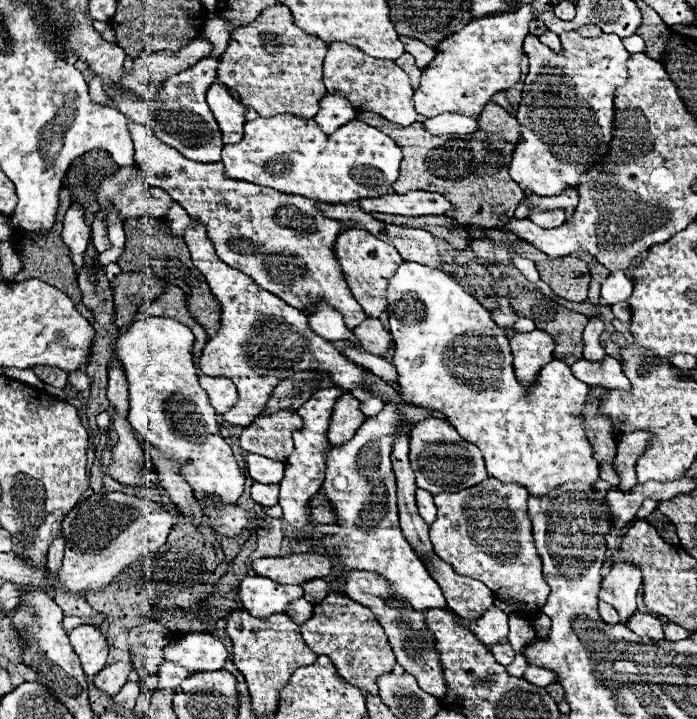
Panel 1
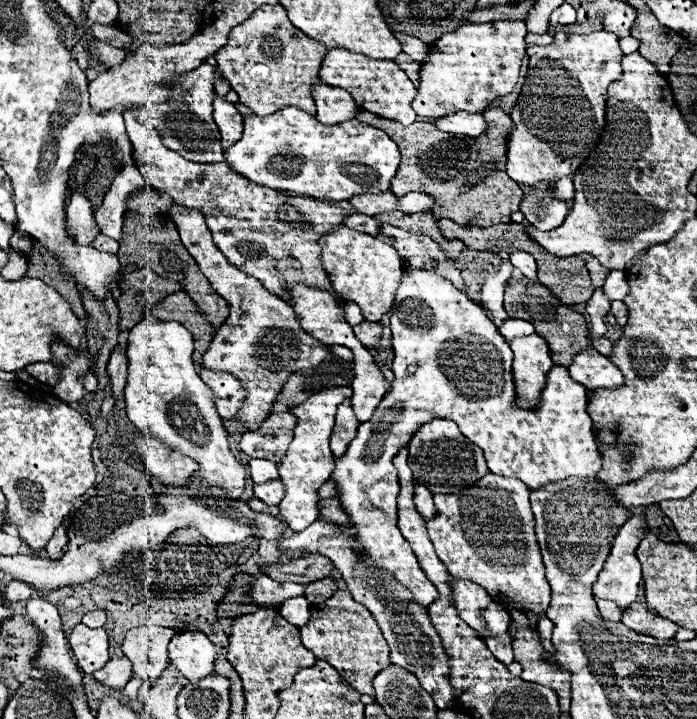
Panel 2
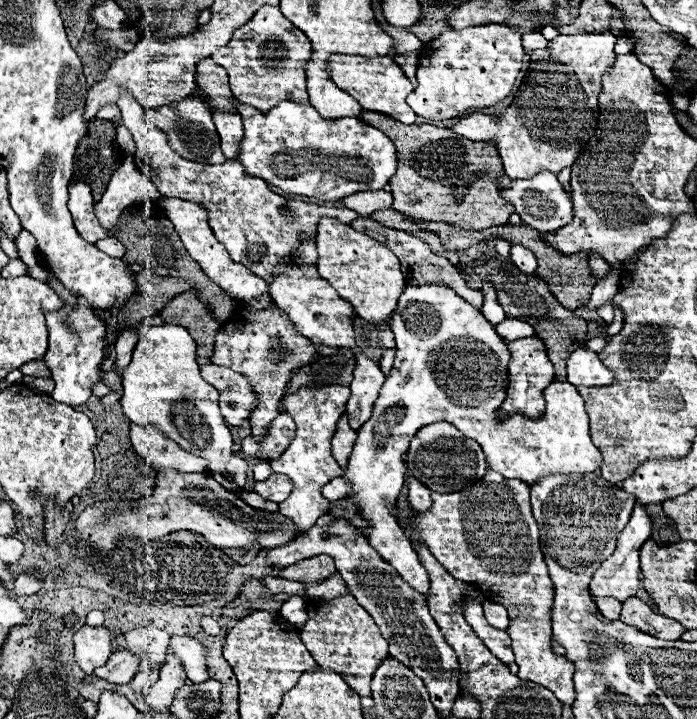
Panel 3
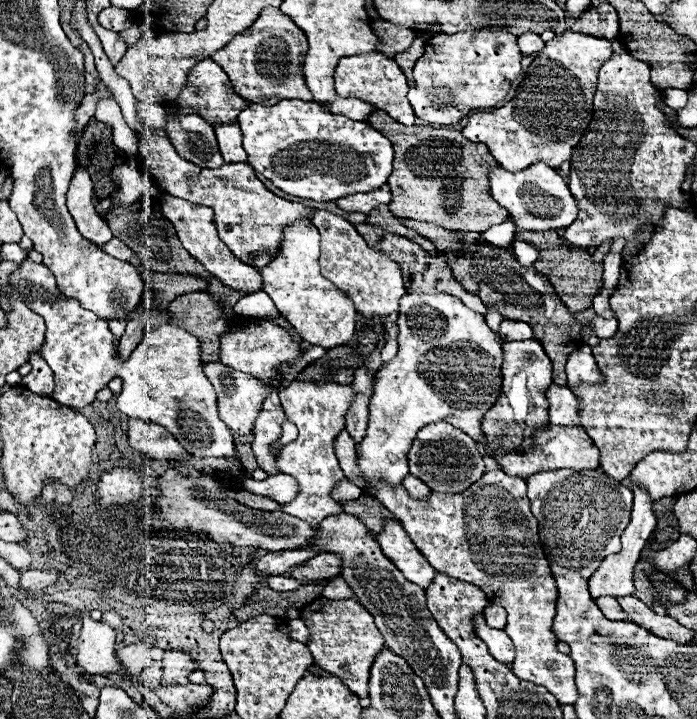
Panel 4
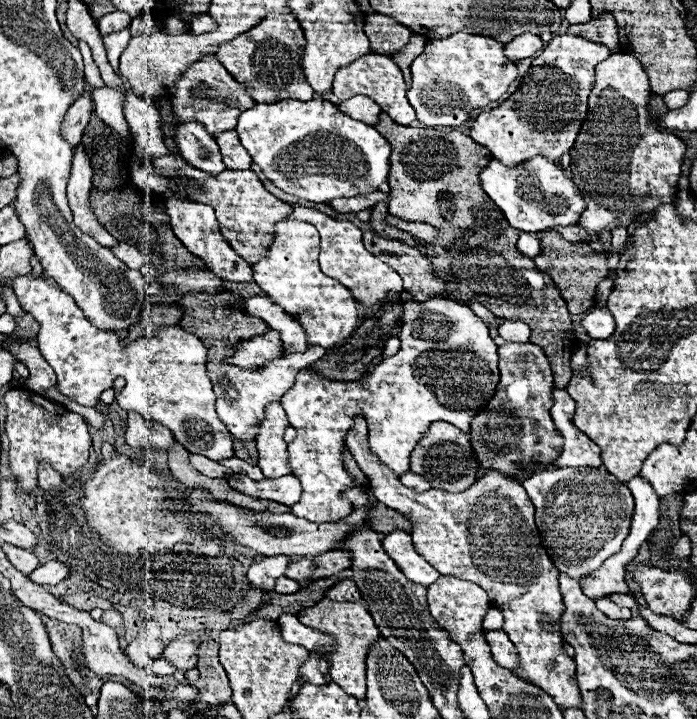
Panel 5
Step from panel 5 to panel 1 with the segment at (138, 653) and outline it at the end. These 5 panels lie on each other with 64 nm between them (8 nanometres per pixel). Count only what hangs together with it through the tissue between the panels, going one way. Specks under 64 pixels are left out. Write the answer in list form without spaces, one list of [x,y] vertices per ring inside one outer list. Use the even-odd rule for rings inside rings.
[[[114,662],[110,666],[104,666],[96,676],[94,676],[94,684],[96,688],[100,688],[102,692],[106,692],[108,696],[114,696],[116,692],[120,692],[120,688],[128,682],[128,676],[132,672],[132,664],[130,662]]]

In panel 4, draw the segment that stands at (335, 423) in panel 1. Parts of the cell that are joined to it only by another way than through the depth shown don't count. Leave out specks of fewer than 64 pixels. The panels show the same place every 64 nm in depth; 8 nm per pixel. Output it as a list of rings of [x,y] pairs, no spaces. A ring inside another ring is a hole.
[[[346,430],[336,438],[336,456],[338,456],[340,468],[344,470],[346,478],[348,478],[352,484],[364,488],[366,478],[364,478],[362,472],[358,470],[358,464],[356,464],[356,452],[354,452],[354,442],[352,442],[352,438],[348,436]]]

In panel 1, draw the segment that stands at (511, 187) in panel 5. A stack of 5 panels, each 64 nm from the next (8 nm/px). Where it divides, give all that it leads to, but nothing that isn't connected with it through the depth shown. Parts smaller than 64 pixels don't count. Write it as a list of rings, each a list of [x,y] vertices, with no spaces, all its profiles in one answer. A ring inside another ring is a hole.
[[[532,210],[532,212],[528,214],[528,219],[532,220],[532,222],[540,226],[540,228],[556,228],[556,226],[564,224],[566,214],[564,214],[564,210],[550,210],[550,212]]]

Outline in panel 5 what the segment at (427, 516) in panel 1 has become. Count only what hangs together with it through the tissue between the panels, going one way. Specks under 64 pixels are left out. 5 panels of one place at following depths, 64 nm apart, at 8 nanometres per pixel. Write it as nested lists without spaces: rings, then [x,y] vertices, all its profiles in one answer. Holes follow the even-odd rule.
[[[406,472],[406,474],[402,474],[400,480],[402,480],[404,486],[408,486],[408,488],[412,488],[412,490],[416,490],[416,492],[426,492],[428,488],[432,488],[430,482],[428,482],[424,476],[414,474],[414,472]]]

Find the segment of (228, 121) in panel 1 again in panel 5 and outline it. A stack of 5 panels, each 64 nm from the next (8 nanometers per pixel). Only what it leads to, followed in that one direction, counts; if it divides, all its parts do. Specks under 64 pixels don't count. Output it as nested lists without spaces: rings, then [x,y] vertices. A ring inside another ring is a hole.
[[[232,130],[232,132],[222,132],[218,138],[216,138],[218,146],[220,146],[220,152],[222,152],[222,160],[226,164],[228,170],[248,170],[250,164],[252,164],[252,158],[250,154],[242,148],[240,140],[238,140],[238,134]]]

